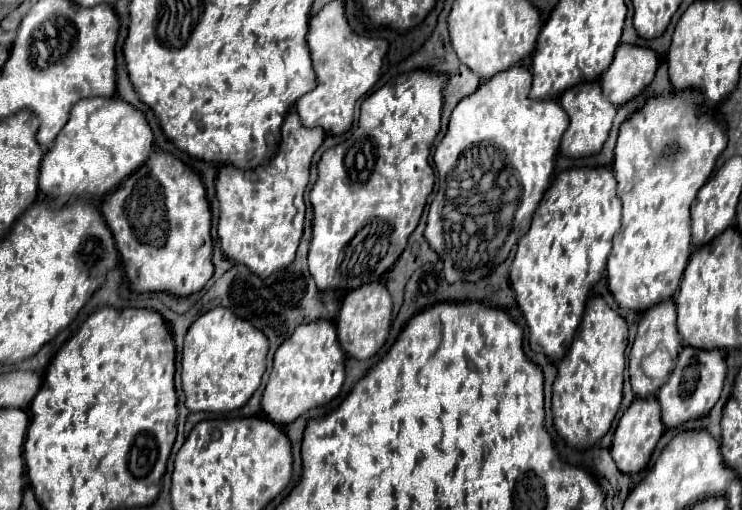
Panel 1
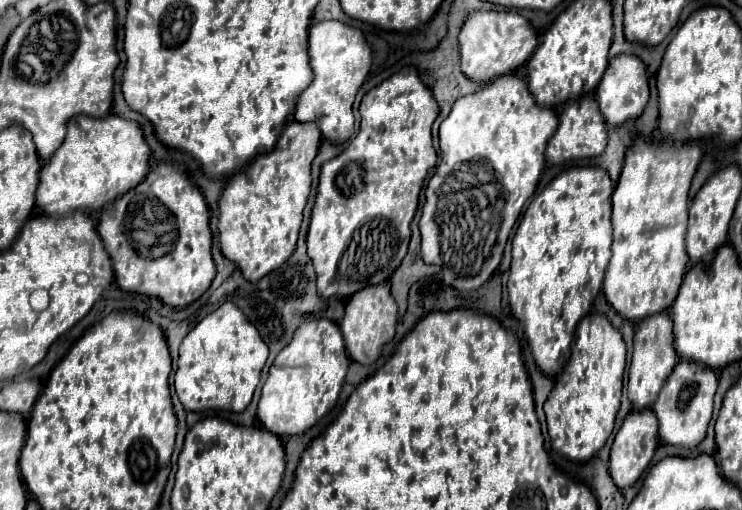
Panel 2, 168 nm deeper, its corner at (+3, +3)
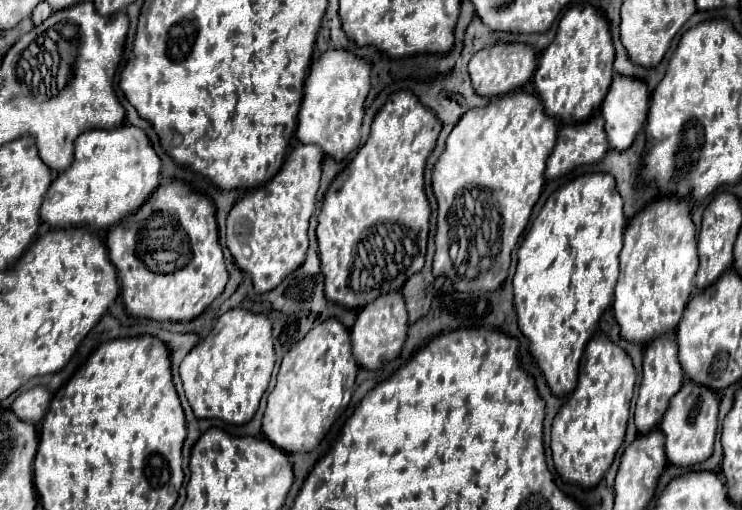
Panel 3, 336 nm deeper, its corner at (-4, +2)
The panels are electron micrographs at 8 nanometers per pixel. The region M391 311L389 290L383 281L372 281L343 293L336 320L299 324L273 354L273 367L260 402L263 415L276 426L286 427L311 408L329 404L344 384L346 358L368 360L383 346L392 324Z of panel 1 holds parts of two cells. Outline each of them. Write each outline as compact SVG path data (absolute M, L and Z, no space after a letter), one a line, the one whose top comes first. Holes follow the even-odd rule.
M383 281L365 283L362 287L343 293L342 304L334 323L340 347L343 348L347 357L368 360L378 353L377 351L381 349L390 332L391 311L393 311L391 295Z
M317 319L299 324L273 354L273 367L260 402L263 415L276 426L286 427L311 408L329 404L344 384L346 358L334 320Z

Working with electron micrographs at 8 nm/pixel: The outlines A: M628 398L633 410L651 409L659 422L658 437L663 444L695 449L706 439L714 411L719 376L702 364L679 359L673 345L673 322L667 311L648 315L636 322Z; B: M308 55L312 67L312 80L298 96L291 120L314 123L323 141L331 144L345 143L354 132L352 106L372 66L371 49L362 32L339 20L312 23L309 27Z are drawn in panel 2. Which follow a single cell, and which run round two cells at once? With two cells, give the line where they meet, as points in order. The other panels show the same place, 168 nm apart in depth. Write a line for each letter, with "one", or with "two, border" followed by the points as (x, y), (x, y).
A: two, border (679, 359), (659, 389), (651, 409)
B: one

